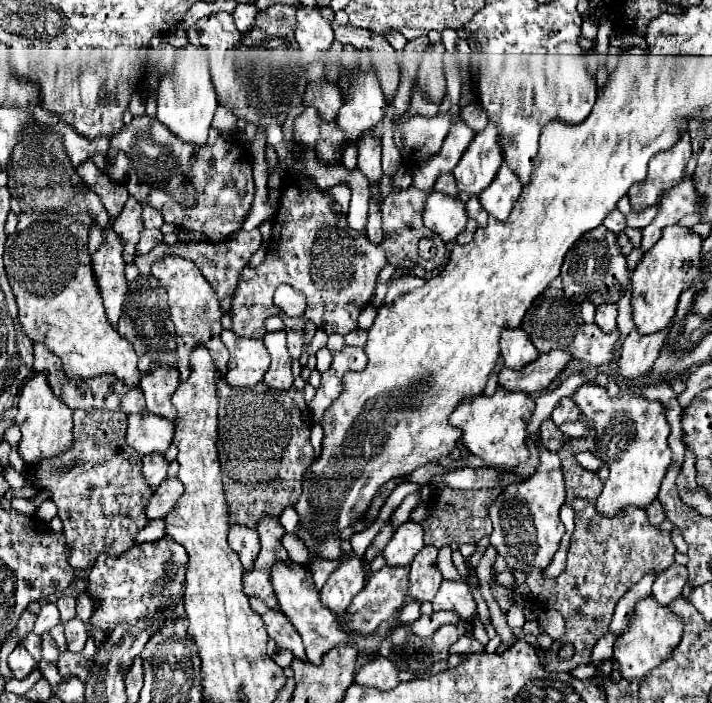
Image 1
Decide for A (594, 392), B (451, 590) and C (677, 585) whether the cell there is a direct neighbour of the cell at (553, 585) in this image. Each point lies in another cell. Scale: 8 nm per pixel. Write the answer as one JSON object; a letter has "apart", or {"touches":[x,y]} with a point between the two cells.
{"A":{"touches":[615,515]},"B":"apart","C":{"touches":[666,568]}}

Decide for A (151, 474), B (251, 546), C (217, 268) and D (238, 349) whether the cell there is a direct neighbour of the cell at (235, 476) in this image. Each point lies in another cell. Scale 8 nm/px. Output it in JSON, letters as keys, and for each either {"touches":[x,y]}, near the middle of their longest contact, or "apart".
{"A":"apart","B":{"touches":[243,526]},"C":"apart","D":{"touches":[248,386]}}

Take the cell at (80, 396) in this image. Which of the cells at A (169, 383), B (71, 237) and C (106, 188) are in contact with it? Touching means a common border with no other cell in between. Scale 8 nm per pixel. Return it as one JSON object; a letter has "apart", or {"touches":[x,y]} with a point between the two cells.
{"A":{"touches":[144,399]},"B":{"touches":[81,377]},"C":"apart"}

